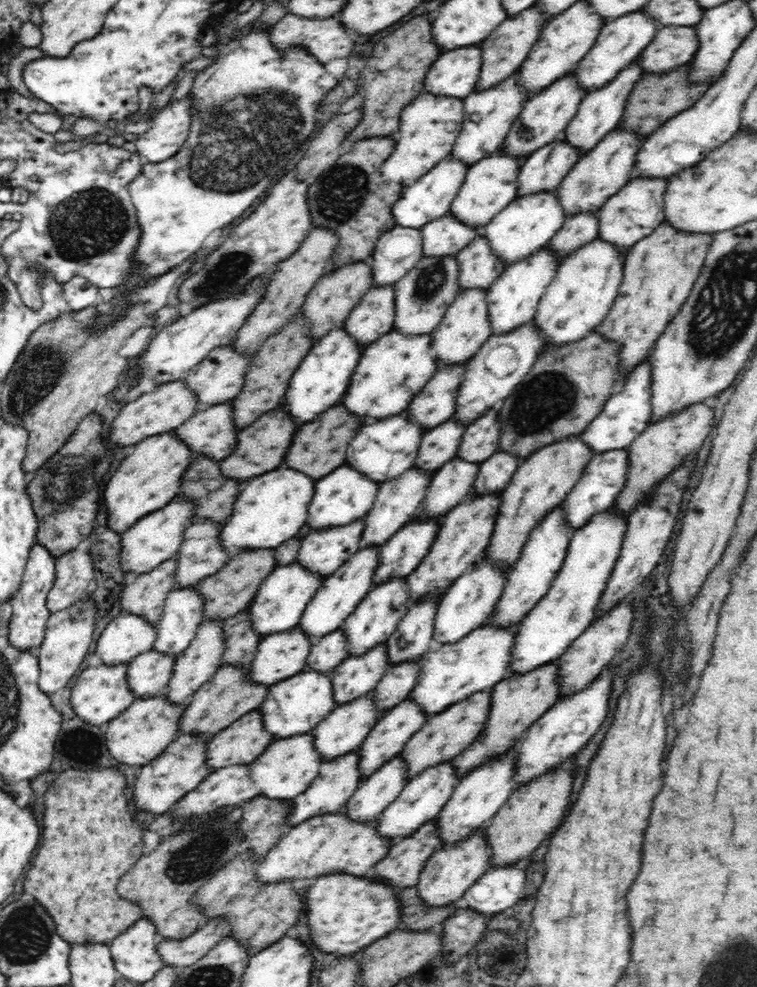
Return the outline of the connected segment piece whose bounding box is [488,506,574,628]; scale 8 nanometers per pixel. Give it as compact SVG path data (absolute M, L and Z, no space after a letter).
M560 506L548 512L538 522L538 526L531 530L520 556L514 562L513 569L508 573L504 592L488 620L489 624L495 628L517 626L528 612L536 607L536 604L548 593L556 575L562 569L573 532L574 530L565 522L563 509Z

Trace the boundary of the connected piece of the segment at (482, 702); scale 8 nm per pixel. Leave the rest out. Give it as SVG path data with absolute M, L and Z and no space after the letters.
M480 690L456 702L440 714L428 718L422 728L405 744L400 754L407 766L407 778L412 779L426 768L451 761L466 750L485 729L491 706L490 690Z

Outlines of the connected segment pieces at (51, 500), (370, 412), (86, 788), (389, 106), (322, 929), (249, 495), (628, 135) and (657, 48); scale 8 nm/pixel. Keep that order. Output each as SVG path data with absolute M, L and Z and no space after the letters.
M90 413L78 423L68 442L30 477L25 493L29 494L38 519L36 542L45 546L56 560L74 550L95 529L102 488L105 488L102 480L114 460L112 445L106 436L102 436L100 415Z
M392 330L370 343L362 351L357 369L341 404L352 414L364 418L364 424L407 411L410 401L440 370L430 334L402 334Z
M116 768L104 770L66 770L46 792L46 810L42 818L42 838L38 852L26 872L24 890L34 896L54 918L56 932L70 945L110 944L114 938L143 917L141 906L116 892L118 880L136 864L142 844L142 824L132 818L130 790Z
M420 15L378 42L368 58L366 68L361 70L362 80L358 81L357 93L364 97L360 106L362 120L347 135L348 139L360 141L397 135L402 110L424 92L425 74L442 54L442 50L433 41L431 24L427 16Z
M343 872L324 874L312 882L304 906L309 935L317 950L338 957L360 954L366 946L400 926L398 888L393 888L387 882L374 882L370 876L354 876Z
M280 466L270 472L247 480L234 501L233 513L222 523L219 534L220 544L225 550L230 548L270 549L294 538L304 524L315 481L300 470Z
M616 128L598 142L591 152L584 154L554 190L565 214L572 216L580 212L597 212L611 196L624 188L631 180L638 149L645 140L638 132Z
M660 26L654 40L636 61L639 61L646 74L666 74L680 65L690 63L698 47L695 26Z

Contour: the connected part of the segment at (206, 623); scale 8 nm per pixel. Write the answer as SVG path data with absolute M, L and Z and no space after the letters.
M213 618L204 619L199 625L190 647L176 656L172 676L163 691L169 702L186 703L202 684L208 682L216 674L221 666L222 653L226 649L223 622L224 620L213 620Z

